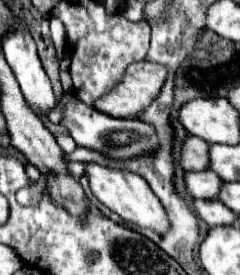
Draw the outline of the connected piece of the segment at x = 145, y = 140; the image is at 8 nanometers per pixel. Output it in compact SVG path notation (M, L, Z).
M63 95L57 99L57 103L65 103L63 111L63 125L69 129L71 137L75 139L77 147L85 147L91 151L99 151L109 159L115 161L127 161L131 157L141 157L147 153L153 153L159 149L159 139L155 133L155 127L149 123L143 123L141 119L117 119L107 113L97 111L95 107L87 107L73 95Z

